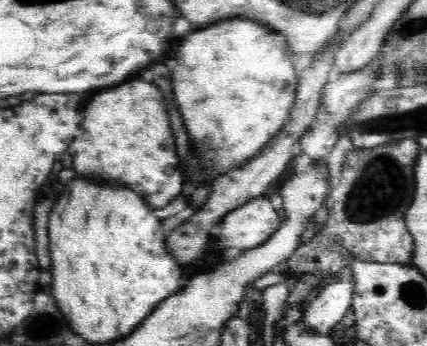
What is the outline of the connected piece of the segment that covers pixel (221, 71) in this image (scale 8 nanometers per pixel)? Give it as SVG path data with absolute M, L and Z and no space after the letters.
M251 20L219 22L187 36L185 42L179 46L177 62L179 64L171 76L173 98L197 154L203 158L203 174L207 180L191 194L189 204L203 206L211 192L212 183L221 174L227 174L241 164L247 164L285 126L290 117L291 106L295 102L299 79L289 52L285 52L279 42L275 42L273 34L267 28Z

